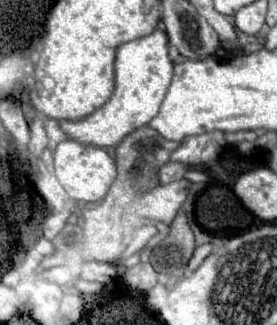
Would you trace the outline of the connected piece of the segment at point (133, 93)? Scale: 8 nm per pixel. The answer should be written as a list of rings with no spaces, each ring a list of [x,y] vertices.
[[[156,28],[152,34],[136,38],[132,42],[122,44],[116,50],[116,90],[112,98],[92,112],[90,116],[76,120],[76,122],[60,122],[62,130],[76,138],[82,144],[92,144],[100,148],[116,146],[126,134],[134,132],[140,126],[146,126],[156,114],[164,100],[164,94],[170,86],[174,62],[168,56],[168,36],[162,28]]]

